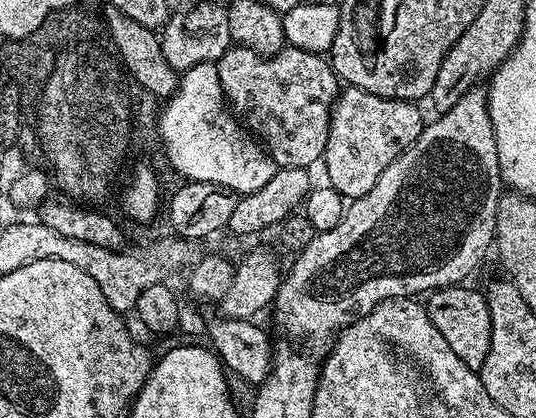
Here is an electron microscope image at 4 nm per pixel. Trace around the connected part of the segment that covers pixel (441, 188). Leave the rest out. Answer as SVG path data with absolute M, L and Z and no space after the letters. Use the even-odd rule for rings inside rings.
M482 86L475 87L453 109L442 112L438 117L426 124L422 133L416 137L411 146L406 147L395 160L377 177L377 185L369 189L367 195L362 195L360 199L354 200L344 210L343 219L333 229L318 232L305 249L294 256L295 264L291 267L291 272L282 276L279 284L279 292L275 294L273 312L277 318L283 322L283 327L287 330L287 335L291 339L323 339L327 334L338 333L343 330L348 323L354 323L356 319L364 317L372 311L378 303L383 303L387 299L405 299L408 297L419 297L424 293L438 291L441 287L453 287L462 284L479 267L479 262L487 255L487 250L492 250L495 241L495 226L497 225L497 209L499 208L499 197L504 194L505 184L503 174L499 168L499 157L497 153L497 137L493 129L493 121L489 113L487 104L488 92Z

